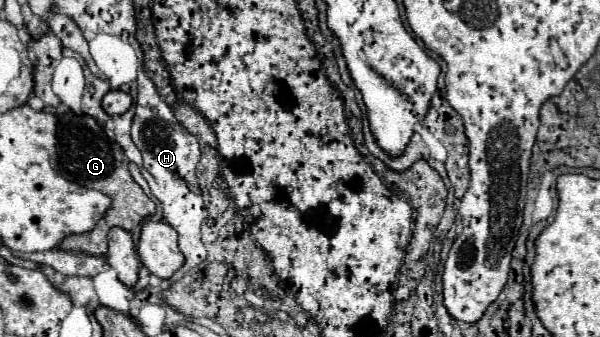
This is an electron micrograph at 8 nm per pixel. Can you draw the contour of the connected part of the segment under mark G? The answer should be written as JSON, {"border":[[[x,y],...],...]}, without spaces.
{"border":[[[73,116],[73,120],[61,118],[57,130],[57,152],[59,152],[61,174],[67,180],[77,182],[85,188],[99,190],[113,200],[111,210],[99,220],[95,230],[87,234],[67,236],[59,244],[59,248],[67,248],[67,252],[87,252],[91,256],[107,256],[107,232],[113,226],[119,226],[123,230],[133,230],[147,216],[155,214],[153,200],[145,196],[141,186],[131,178],[127,166],[123,166],[123,150],[107,138],[103,128],[91,116]]]}

